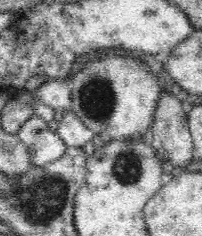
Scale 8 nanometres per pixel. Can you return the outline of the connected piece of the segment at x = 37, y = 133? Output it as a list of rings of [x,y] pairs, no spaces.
[[[35,116],[28,120],[18,134],[22,143],[32,154],[33,166],[48,164],[51,160],[56,160],[66,152],[66,145],[57,132],[50,130],[50,124],[41,117]]]

